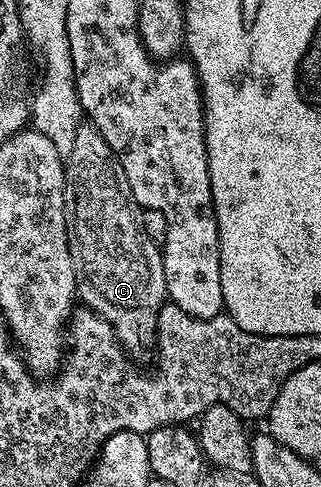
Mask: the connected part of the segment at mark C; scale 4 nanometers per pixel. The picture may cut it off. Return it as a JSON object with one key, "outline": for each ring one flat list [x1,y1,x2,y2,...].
{"outline":[[82,124,75,132,75,144,71,144,71,152,65,158,65,227,77,273,77,298,113,326,117,342,130,358,142,360,148,354,150,357,157,344,157,317,167,302,163,250,141,226,123,168,107,140,92,124]]}

